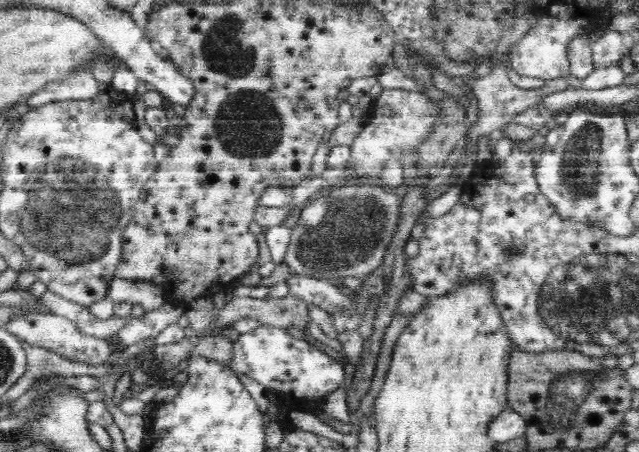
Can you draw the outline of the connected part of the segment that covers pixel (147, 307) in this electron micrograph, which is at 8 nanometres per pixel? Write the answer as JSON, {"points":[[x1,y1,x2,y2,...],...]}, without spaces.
{"points":[[116,276,110,284,107,297,113,303,126,302,132,306,140,305,145,312,160,309,165,304,165,295,158,286,124,281]]}

